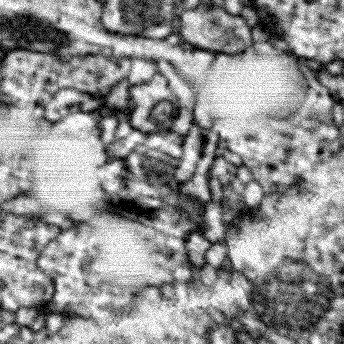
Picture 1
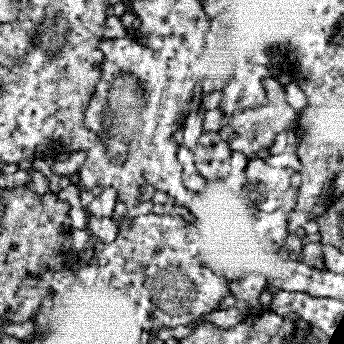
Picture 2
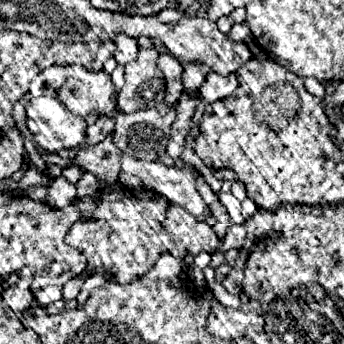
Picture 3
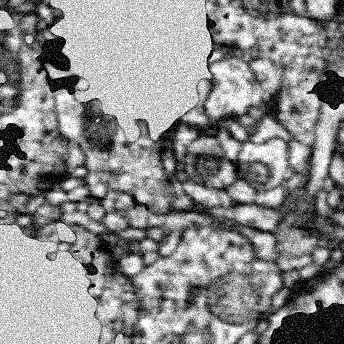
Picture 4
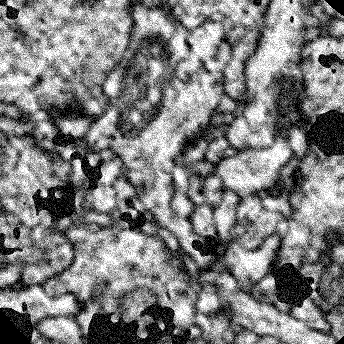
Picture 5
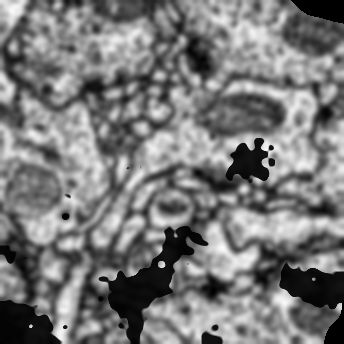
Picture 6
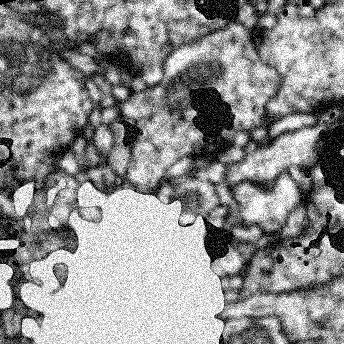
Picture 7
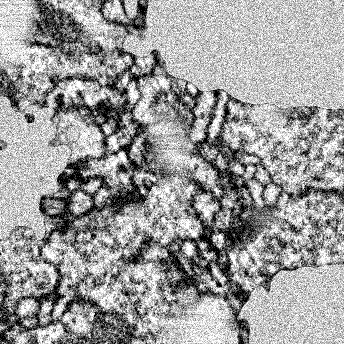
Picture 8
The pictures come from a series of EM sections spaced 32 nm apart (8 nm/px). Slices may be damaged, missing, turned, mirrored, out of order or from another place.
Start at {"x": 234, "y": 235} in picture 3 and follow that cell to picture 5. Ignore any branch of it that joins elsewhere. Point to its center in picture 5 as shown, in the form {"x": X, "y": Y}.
{"x": 102, "y": 198}

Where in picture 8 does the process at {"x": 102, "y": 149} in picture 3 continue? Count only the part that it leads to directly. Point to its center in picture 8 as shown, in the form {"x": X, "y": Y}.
{"x": 116, "y": 172}

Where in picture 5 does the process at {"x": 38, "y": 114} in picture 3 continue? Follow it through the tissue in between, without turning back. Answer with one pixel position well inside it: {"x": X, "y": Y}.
{"x": 248, "y": 170}

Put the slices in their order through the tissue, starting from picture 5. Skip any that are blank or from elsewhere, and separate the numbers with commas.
5, 2, 6, 7, 4, 1, 8, 3

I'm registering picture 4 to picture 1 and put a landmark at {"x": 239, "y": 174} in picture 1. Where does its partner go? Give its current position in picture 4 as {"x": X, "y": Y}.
{"x": 152, "y": 252}

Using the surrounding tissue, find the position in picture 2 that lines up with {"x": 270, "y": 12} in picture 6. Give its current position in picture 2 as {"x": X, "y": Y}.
{"x": 26, "y": 72}

